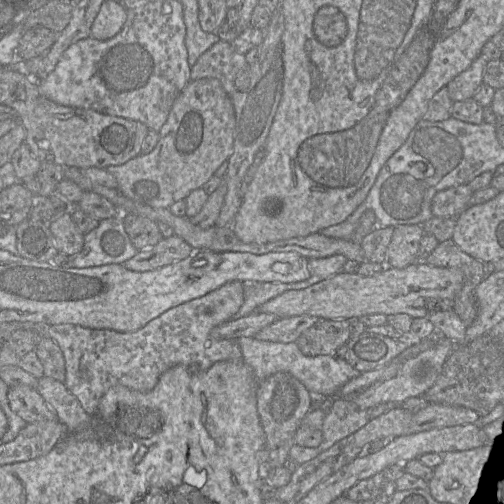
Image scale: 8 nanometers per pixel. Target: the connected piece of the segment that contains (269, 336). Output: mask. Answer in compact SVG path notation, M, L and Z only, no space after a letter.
M309 314L277 319L260 330L254 337L261 341L295 342L305 330L317 321L319 321L318 317Z

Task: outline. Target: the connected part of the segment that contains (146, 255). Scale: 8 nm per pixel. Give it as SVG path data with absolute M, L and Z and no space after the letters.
M174 234L168 238L162 238L149 248L138 250L123 265L131 271L151 271L185 259L193 253L194 249L185 240Z

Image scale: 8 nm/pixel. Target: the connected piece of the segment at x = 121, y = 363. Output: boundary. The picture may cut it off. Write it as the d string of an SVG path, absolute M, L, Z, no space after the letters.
M235 280L227 282L206 295L170 308L157 318L134 332L117 332L108 329L91 329L75 324L56 324L45 327L45 335L53 339L61 349L65 362L67 390L76 397L81 407L95 417L101 397L115 385L149 392L159 381L160 376L171 367L182 365L198 371L205 371L219 361L242 360L241 348L232 339L216 339L211 331L216 326L234 318L243 304L243 284Z

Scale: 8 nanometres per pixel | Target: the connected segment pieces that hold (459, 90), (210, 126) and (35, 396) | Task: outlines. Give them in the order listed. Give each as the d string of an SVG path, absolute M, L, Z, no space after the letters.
M480 55L466 70L447 84L448 94L453 102L473 98L483 83L487 63L488 60Z
M216 78L191 80L173 102L168 118L159 130L160 137L155 148L122 165L111 165L105 169L116 178L117 189L125 197L153 208L169 208L193 190L202 188L233 153L235 125L235 110L221 82Z
M25 385L9 387L7 397L10 409L26 423L57 419L55 412L34 388Z

